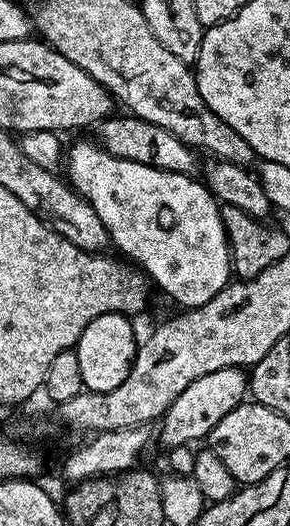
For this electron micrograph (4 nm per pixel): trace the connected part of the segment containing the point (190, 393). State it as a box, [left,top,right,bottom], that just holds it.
[157,366,248,448]

